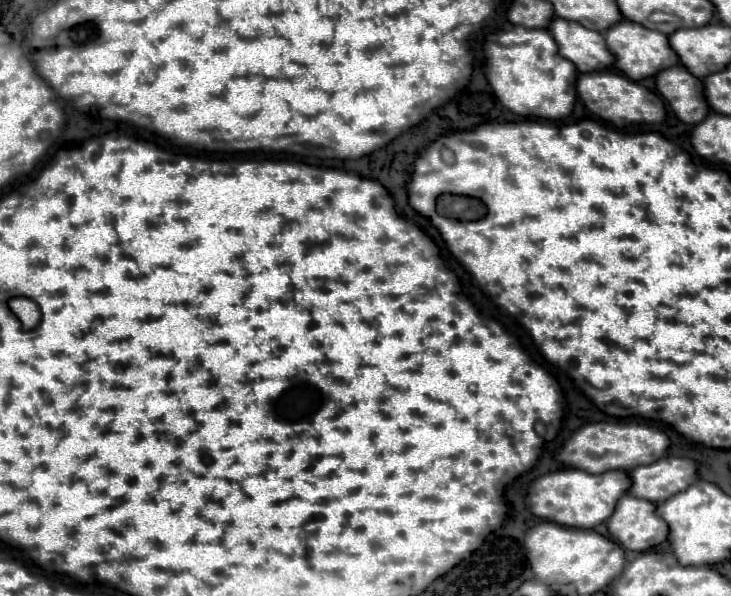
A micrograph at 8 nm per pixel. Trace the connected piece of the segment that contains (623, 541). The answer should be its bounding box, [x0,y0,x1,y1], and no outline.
[606,494,668,550]

